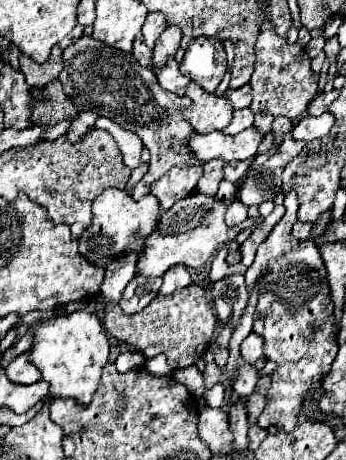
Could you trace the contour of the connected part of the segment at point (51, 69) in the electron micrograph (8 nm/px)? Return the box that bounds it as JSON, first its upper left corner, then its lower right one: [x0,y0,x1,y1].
[20,46,62,88]

